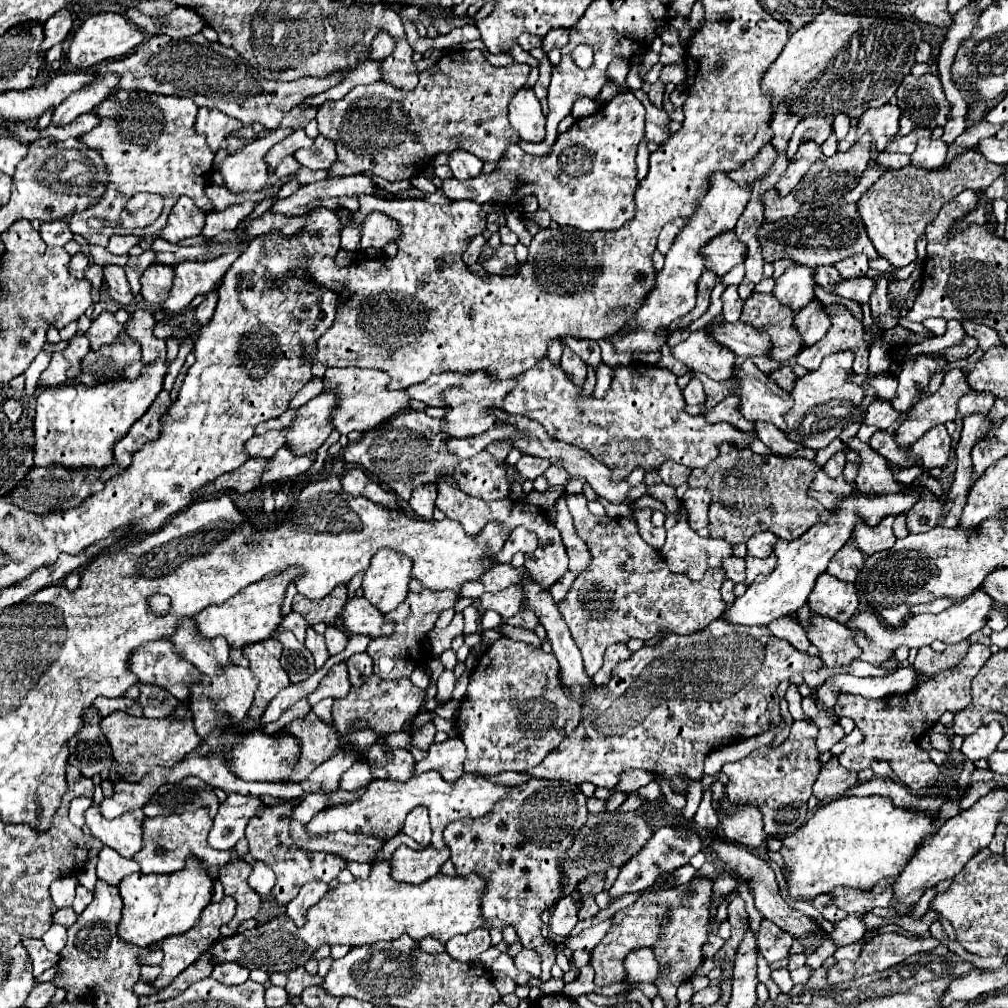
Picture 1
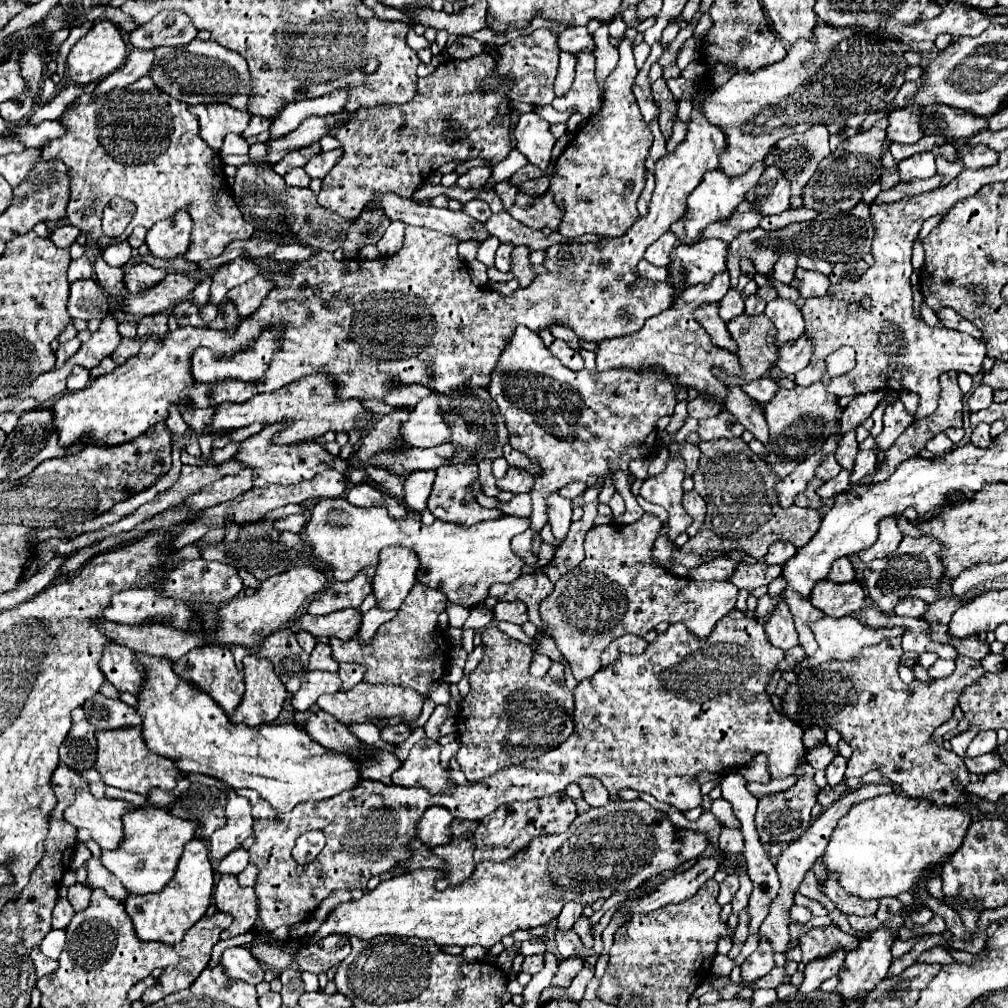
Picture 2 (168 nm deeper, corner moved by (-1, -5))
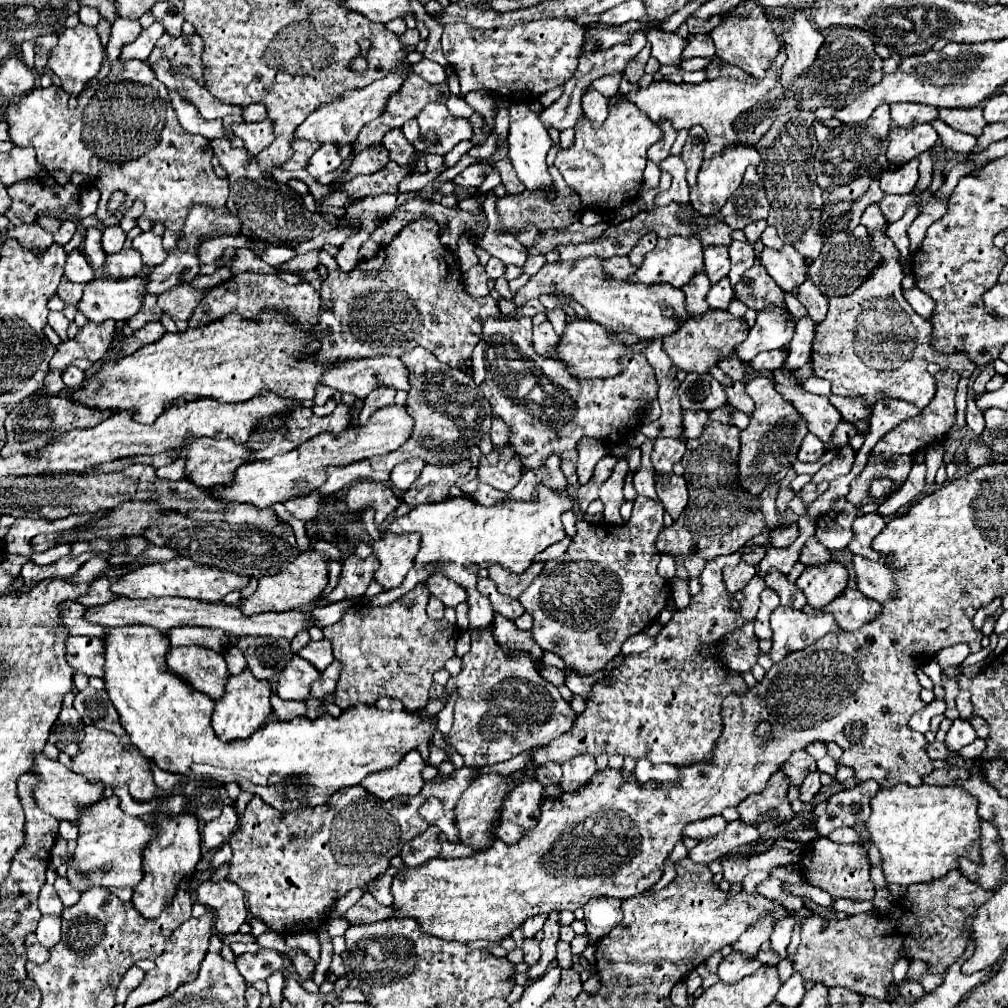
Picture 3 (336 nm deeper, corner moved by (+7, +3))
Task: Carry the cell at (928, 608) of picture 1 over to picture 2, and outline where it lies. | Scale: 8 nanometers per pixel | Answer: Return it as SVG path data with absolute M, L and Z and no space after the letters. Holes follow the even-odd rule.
M907 596L903 600L899 600L899 604L895 606L895 614L899 616L913 616L913 618L919 618L923 616L927 610L927 604L915 596Z

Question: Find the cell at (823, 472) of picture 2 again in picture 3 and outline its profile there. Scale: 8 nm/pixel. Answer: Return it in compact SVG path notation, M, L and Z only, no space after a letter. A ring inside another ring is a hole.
M809 434L799 448L799 460L801 462L817 462L817 460L821 460L823 454L825 454L825 446L815 434Z

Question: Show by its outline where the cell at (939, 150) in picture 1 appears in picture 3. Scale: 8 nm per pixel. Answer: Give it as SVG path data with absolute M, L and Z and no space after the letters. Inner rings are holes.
M913 158L909 162L905 162L903 166L899 168L893 168L893 170L887 170L881 174L881 190L885 194L905 194L905 192L911 192L913 186L917 184L919 180L919 160Z

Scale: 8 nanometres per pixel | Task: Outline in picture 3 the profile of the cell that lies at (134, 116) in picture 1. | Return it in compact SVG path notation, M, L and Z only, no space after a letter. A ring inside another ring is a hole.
M119 60L111 64L111 70L105 80L101 80L95 88L87 88L77 96L77 108L67 108L69 96L63 88L35 88L23 98L21 102L9 104L5 108L3 118L9 124L9 136L15 146L33 146L37 152L37 162L59 182L71 182L71 174L79 172L87 176L87 186L101 190L101 200L95 216L105 226L117 226L121 222L123 210L131 208L135 200L143 200L145 212L137 220L141 230L149 230L157 222L165 224L165 238L163 246L171 248L177 246L181 240L181 230L189 210L199 204L207 206L217 214L227 214L227 194L229 184L221 180L213 172L213 150L209 140L199 134L189 134L181 128L175 108L169 100L169 90L163 82L159 82L153 70L141 60L129 60L121 64ZM115 190L123 190L127 194L125 206L115 212L113 216L107 214L107 200Z

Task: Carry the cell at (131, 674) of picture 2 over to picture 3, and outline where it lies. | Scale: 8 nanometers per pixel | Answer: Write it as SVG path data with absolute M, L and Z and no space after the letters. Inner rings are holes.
M71 636L67 640L67 662L87 676L103 676L105 664L105 644L91 636Z

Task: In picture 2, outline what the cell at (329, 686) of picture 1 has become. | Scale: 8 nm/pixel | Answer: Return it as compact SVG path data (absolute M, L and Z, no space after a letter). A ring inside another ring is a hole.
M307 672L299 690L291 694L291 706L297 712L309 710L321 694L335 694L341 688L341 680L333 672Z

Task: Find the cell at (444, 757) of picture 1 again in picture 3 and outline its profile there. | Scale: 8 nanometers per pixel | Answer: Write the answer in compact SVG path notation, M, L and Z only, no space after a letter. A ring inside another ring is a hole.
M411 750L397 766L373 772L363 780L361 786L383 800L391 800L395 796L415 796L425 784L425 780L421 778L425 764L427 762L423 760L423 756L417 750Z

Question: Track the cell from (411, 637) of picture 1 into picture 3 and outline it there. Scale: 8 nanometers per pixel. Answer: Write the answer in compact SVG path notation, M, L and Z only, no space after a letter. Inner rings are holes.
M421 582L411 592L407 592L405 596L401 596L389 606L373 608L373 606L355 604L343 614L339 622L321 628L325 638L333 642L335 660L343 662L343 672L339 676L339 684L335 690L335 704L339 708L347 710L347 708L353 708L355 704L373 706L383 696L403 702L405 710L409 712L417 712L419 708L427 706L433 674L441 670L449 658L455 656L455 642L459 638L457 626L449 624L447 620L431 620L425 614L427 600L429 600L429 588L425 582Z

